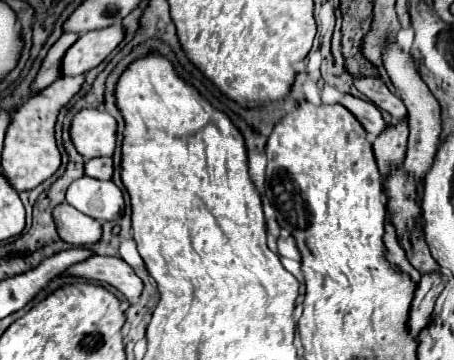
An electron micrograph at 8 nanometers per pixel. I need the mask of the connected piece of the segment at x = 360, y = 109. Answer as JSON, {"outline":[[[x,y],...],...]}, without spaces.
{"outline":[[[343,95],[341,105],[347,107],[359,119],[359,123],[367,129],[367,133],[381,135],[389,127],[389,123],[385,123],[385,119],[381,117],[381,111],[371,101],[363,101],[353,95]]]}

